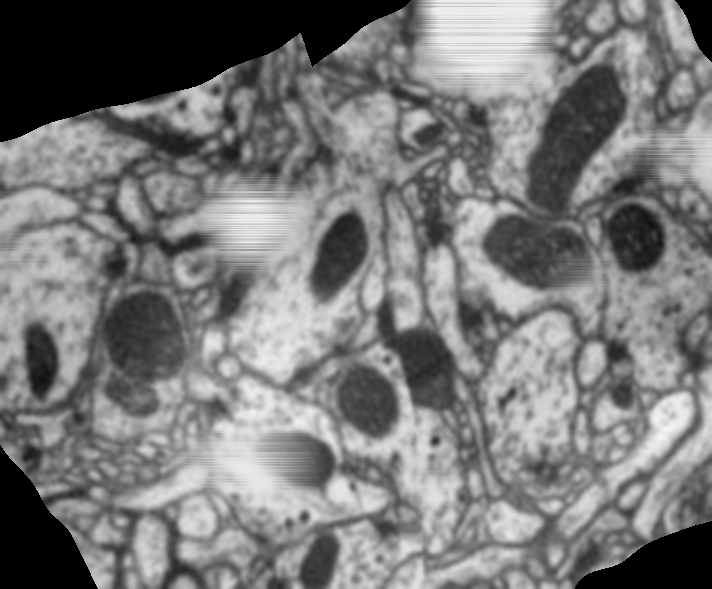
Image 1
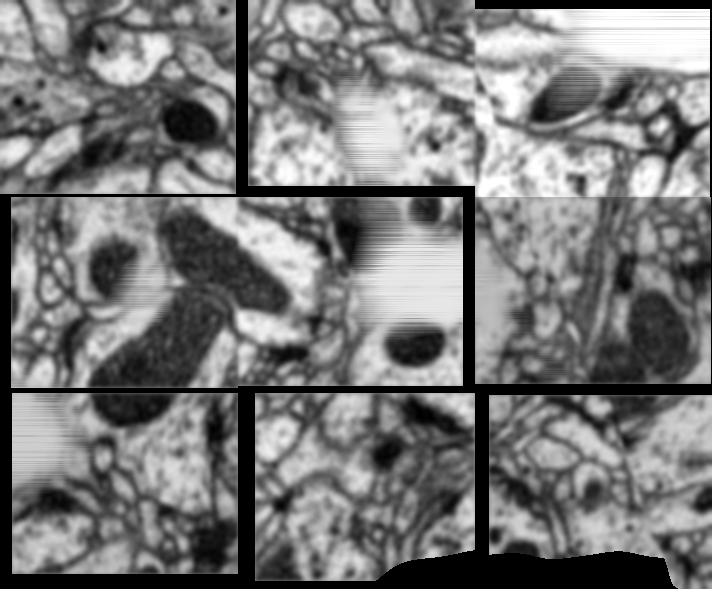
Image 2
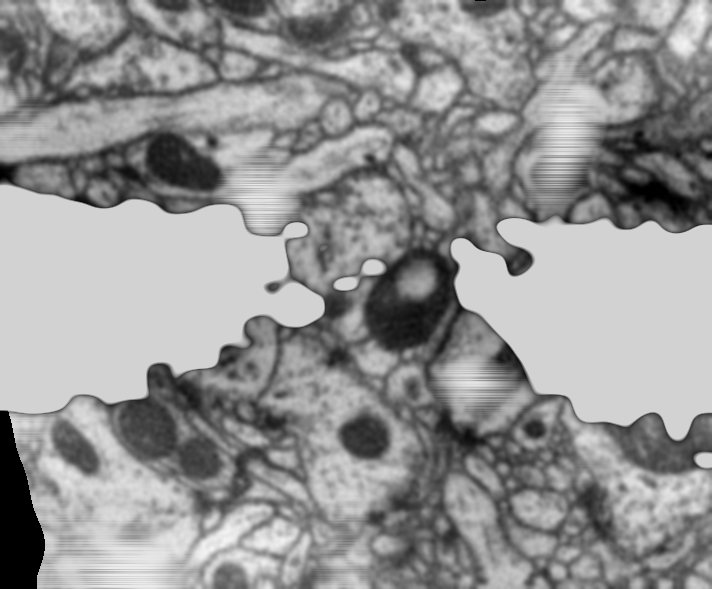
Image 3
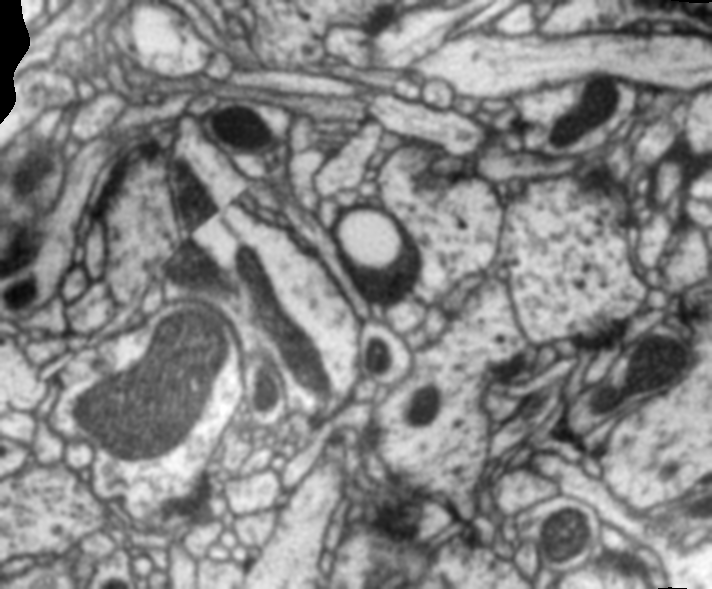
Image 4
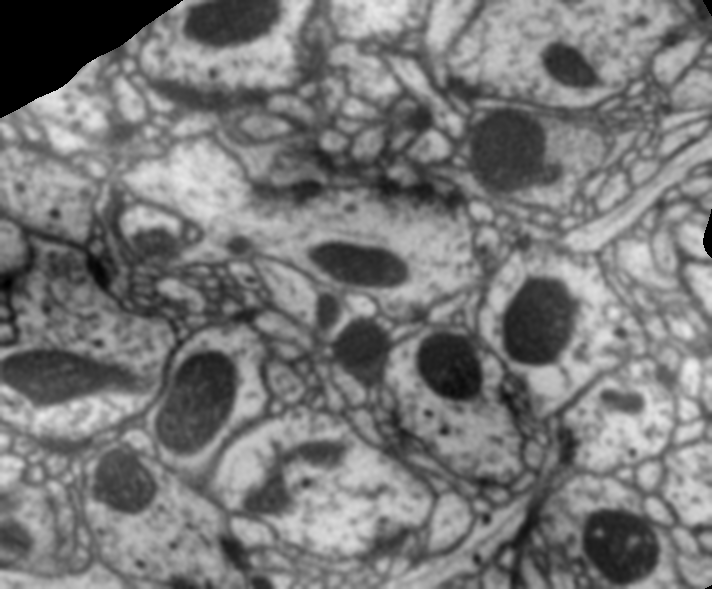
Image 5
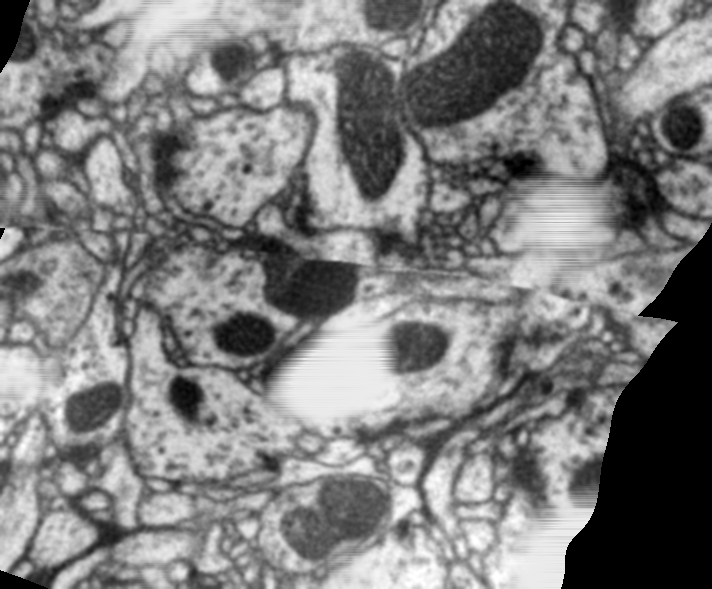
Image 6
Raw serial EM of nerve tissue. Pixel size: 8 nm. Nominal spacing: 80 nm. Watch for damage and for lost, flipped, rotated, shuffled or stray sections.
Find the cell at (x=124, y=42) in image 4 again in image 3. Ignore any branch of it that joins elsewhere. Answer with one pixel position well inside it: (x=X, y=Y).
(x=624, y=91)

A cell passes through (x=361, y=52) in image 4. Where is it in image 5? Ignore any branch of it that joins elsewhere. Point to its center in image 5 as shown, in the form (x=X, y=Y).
(x=451, y=516)

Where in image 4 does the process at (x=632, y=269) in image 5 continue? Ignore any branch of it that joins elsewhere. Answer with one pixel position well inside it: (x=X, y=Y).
(x=652, y=238)

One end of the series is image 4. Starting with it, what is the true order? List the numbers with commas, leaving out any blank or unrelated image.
4, 3, 2, 6, 1, 5

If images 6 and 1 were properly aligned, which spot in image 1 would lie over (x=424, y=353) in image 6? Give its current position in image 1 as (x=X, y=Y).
(x=333, y=241)

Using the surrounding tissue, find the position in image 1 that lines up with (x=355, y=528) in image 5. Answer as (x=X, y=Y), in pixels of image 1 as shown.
(x=545, y=449)

